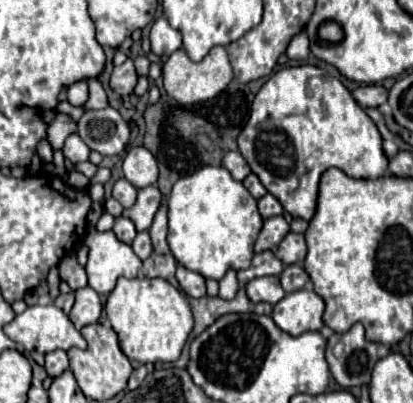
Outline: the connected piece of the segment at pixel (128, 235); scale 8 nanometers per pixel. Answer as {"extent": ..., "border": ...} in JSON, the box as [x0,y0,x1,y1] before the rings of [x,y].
{"extent":[113,217,137,243],"border":[[[117,217],[117,219],[115,219],[113,233],[115,233],[117,239],[123,241],[123,243],[133,243],[133,239],[135,239],[135,235],[137,235],[133,221],[127,219],[127,217]]]}

